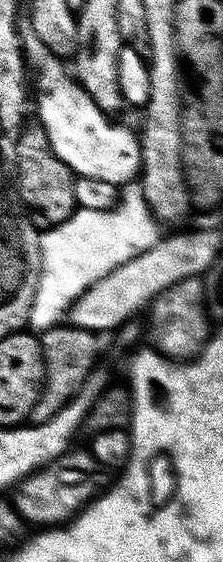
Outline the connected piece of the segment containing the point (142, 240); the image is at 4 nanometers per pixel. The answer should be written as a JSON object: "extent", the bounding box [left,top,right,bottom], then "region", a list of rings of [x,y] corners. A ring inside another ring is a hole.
{"extent":[31,180,161,326],"region":[[[132,180],[122,185],[119,192],[120,205],[114,211],[80,207],[57,231],[49,230],[40,235],[39,280],[31,317],[37,325],[49,326],[62,314],[64,317],[72,302],[97,280],[103,279],[109,271],[126,265],[126,262],[159,242],[161,231],[157,224],[158,219],[144,198],[141,184]],[[59,233],[65,238],[65,245],[59,244]],[[56,263],[66,266],[66,270],[55,270]]]}

